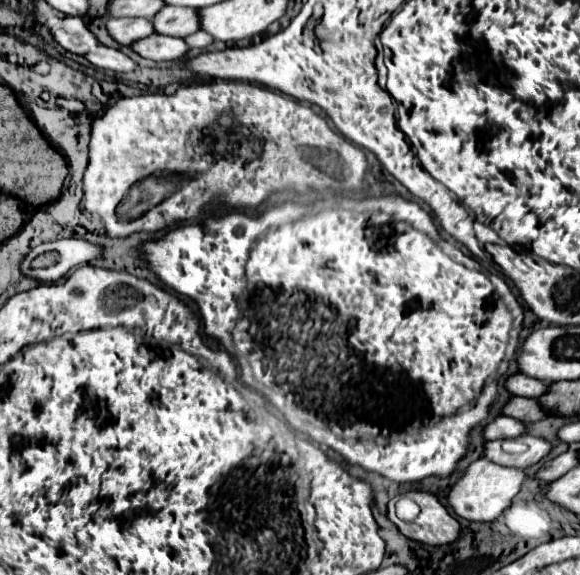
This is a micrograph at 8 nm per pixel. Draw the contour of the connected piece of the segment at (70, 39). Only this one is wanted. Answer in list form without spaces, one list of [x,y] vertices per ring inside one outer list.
[[[67,16],[65,20],[57,20],[51,26],[51,34],[61,48],[75,52],[75,54],[87,54],[89,50],[101,44],[81,18]]]

